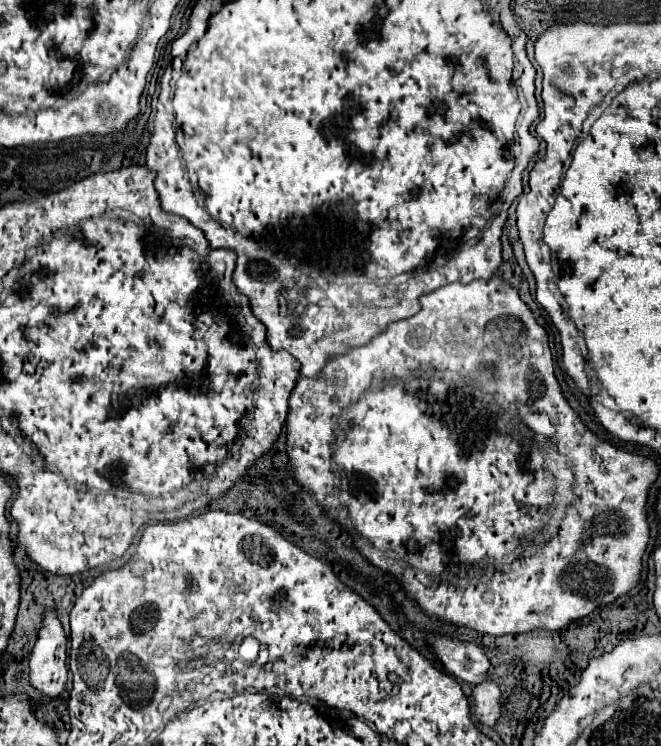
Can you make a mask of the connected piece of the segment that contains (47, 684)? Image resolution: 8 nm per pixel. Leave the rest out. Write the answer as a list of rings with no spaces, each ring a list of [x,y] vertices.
[[[50,608],[44,612],[42,628],[38,632],[36,646],[30,654],[30,684],[34,688],[38,688],[42,696],[56,698],[62,692],[62,688],[66,684],[66,650],[68,650],[68,638],[62,630],[62,624],[60,624],[56,610]]]

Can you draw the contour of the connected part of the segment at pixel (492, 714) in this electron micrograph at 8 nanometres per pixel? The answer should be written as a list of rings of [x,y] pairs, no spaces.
[[[486,678],[480,684],[472,686],[472,696],[476,702],[476,718],[488,726],[494,726],[500,716],[500,688],[494,680]]]

